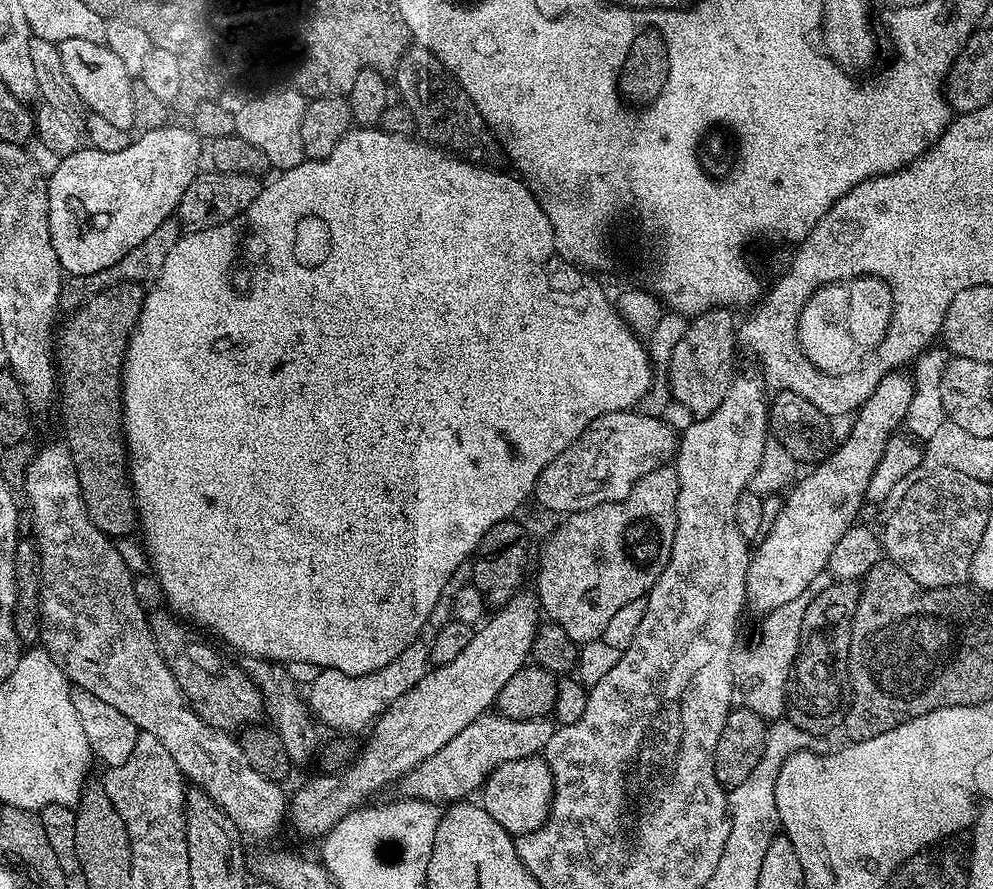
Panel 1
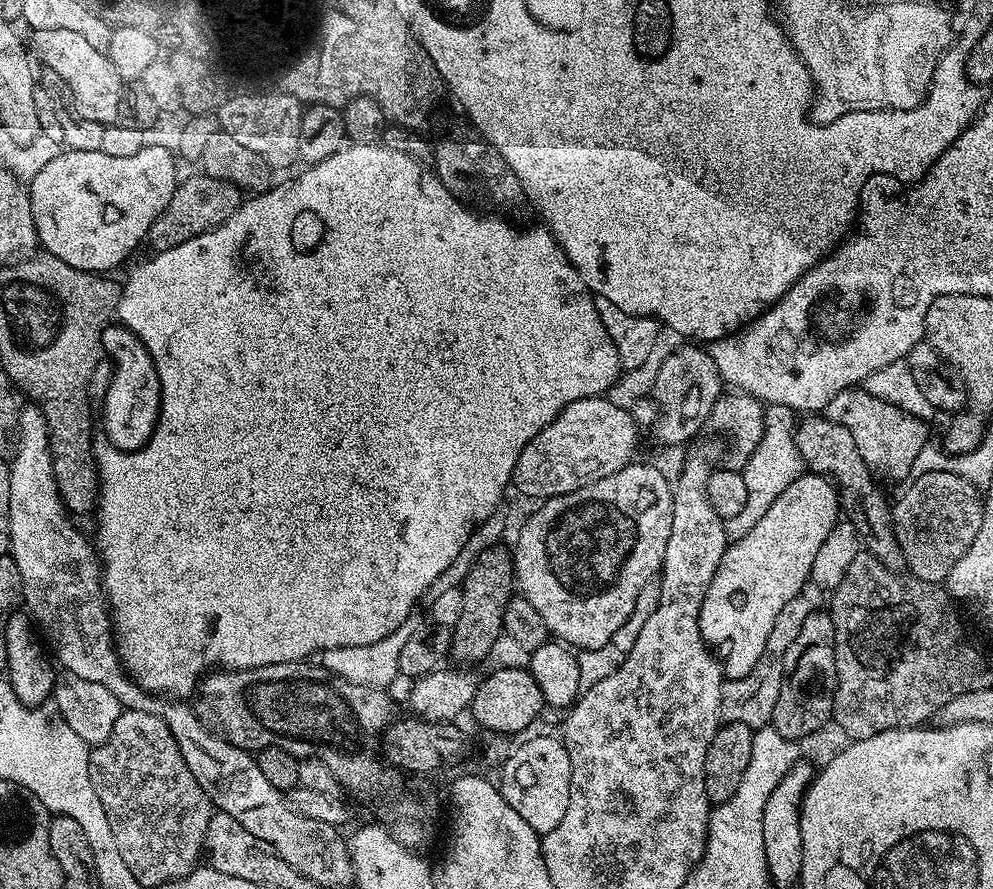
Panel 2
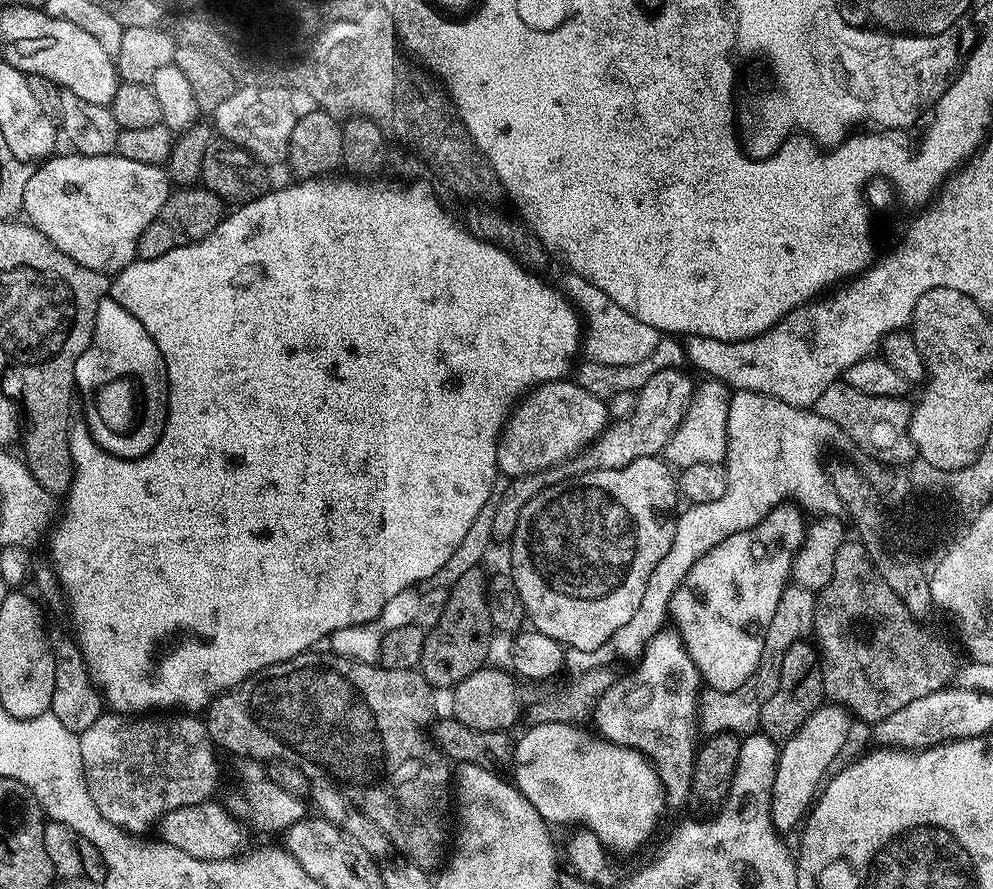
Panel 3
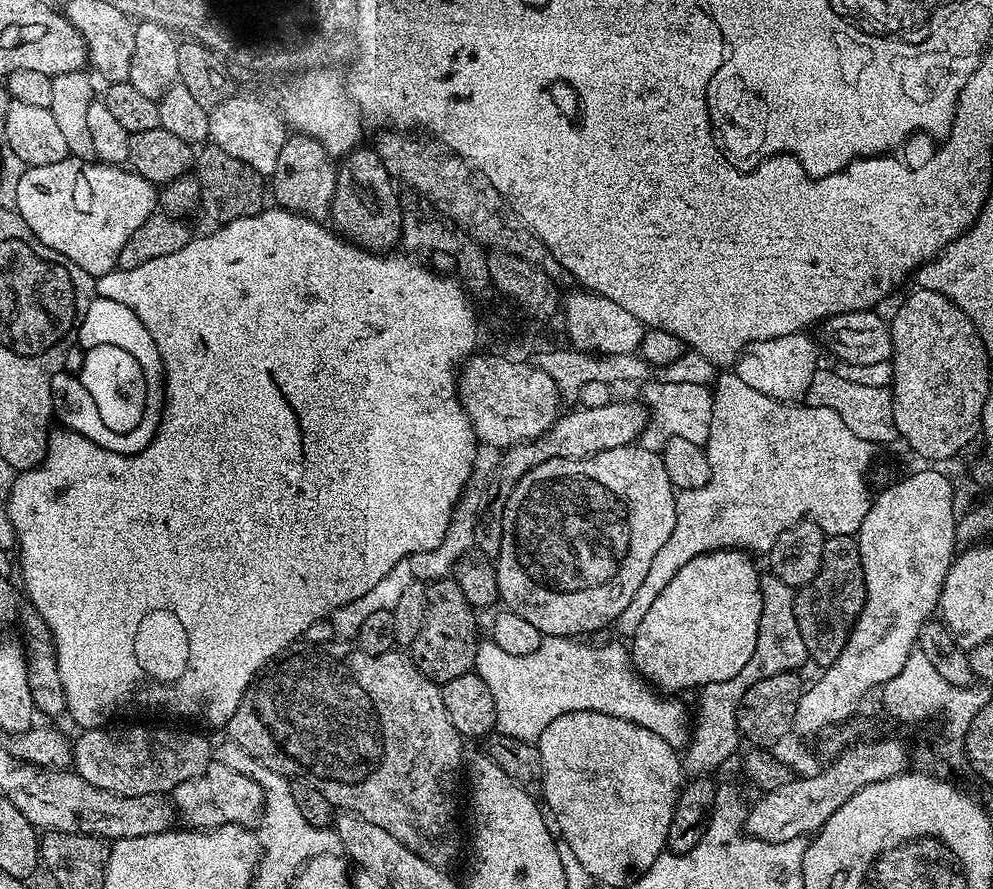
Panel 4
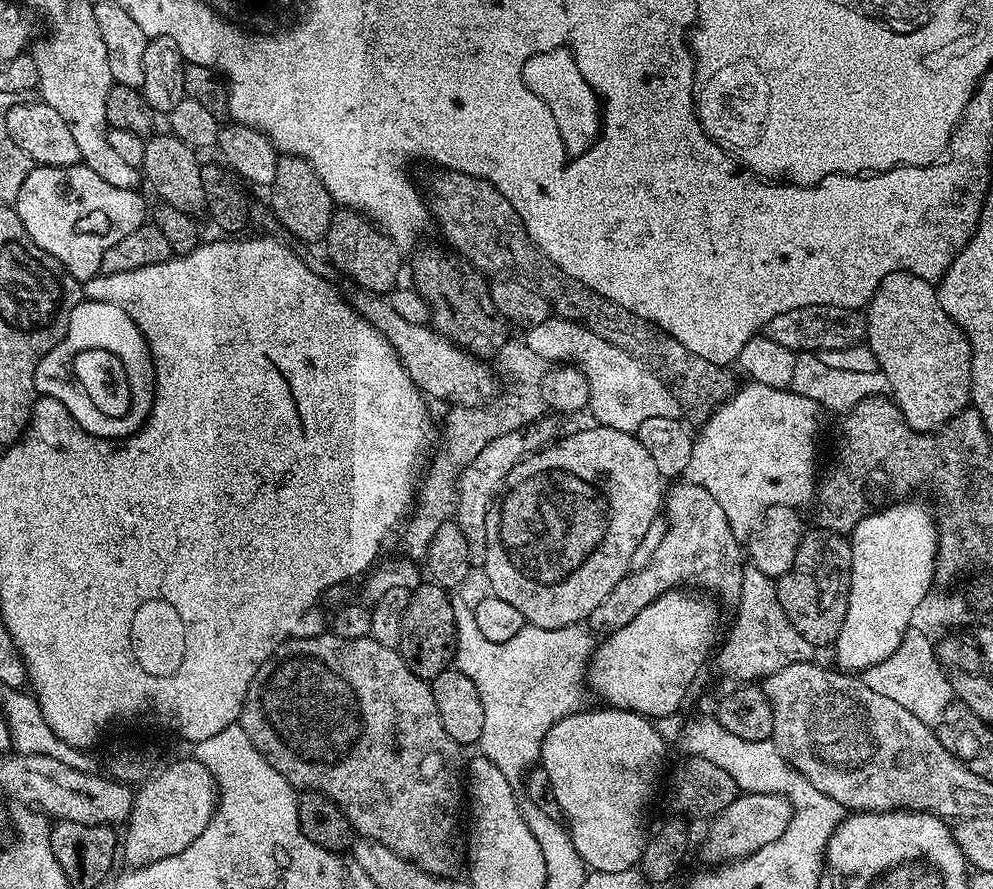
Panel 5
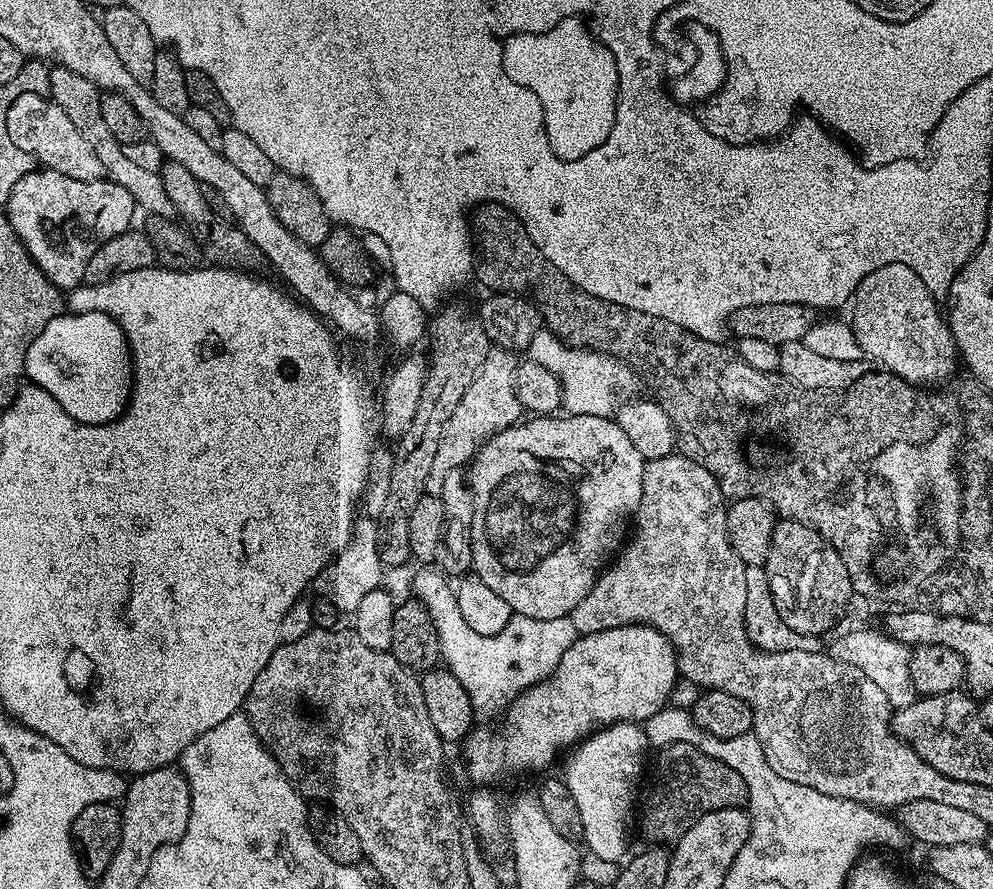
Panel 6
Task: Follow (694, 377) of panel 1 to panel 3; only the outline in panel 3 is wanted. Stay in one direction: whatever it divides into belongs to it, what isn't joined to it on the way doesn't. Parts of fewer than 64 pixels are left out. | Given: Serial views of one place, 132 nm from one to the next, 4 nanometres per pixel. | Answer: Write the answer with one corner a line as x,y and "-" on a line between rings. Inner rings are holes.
671,368
654,374
654,378
650,378
650,382
646,382
646,386
636,393
633,412
628,417
609,423
591,444
567,461
567,471
579,474
594,470
618,470
622,466
630,466
630,462
638,462
638,458
660,456
674,430
678,430
690,404
694,380
686,373

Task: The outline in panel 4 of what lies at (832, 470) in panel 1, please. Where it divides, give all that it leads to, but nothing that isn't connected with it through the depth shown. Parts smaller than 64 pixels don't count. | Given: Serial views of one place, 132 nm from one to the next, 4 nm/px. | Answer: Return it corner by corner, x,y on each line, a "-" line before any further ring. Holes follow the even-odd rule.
731,548
690,558
690,562
670,578
670,586
654,598
650,611
642,617
638,630
630,638
633,669
653,689
664,694
680,694
676,692
684,692
687,688
699,690
710,682
734,678
742,666
750,662
754,646
758,646
758,626
762,618
762,572
748,560
751,560
749,553

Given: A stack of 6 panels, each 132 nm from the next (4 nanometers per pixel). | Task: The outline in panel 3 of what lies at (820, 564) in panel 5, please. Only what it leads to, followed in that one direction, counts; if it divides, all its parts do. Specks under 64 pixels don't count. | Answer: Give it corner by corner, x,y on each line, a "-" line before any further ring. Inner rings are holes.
845,539
844,544
838,546
838,554
834,558
834,574
830,574
830,582
826,582
824,589
816,593
816,605
814,606
812,636
814,637
814,643
818,649
820,658
823,695
827,697
829,701
847,708
853,715
858,714
860,717
870,722
870,724
876,724
886,718
890,718
890,714
894,714
894,710
902,710
910,702
915,702
917,698
926,698
926,694
934,694
938,690
949,687
950,681
955,677
958,671
956,656
934,633
927,632
924,627
925,625
921,623
921,621
915,620
915,618
912,617
910,610
906,610
902,598
898,598
898,594
894,590
890,590
886,578
882,578
882,574
878,574
878,570
870,558
866,546
861,544
859,539

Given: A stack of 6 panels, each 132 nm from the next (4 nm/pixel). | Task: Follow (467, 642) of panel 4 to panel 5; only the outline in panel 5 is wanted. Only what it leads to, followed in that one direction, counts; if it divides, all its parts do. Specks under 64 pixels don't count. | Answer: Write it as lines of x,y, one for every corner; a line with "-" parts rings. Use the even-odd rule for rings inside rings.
421,582
417,588
411,589
411,593
410,606
406,606
406,615
402,618
402,638
398,651
415,676
430,682
442,674
442,670
450,667
456,655
453,597
449,589
435,582

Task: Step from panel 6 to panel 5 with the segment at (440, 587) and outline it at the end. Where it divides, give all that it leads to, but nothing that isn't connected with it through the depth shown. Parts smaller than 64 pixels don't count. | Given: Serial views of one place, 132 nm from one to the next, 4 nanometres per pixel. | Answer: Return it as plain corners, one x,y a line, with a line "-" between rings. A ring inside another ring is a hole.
459,598
453,599
452,617
456,623
455,667
470,677
474,686
478,686
478,698
482,698
482,738
478,745
479,751
490,762
494,762
494,766
498,766
498,770
502,770
508,780
523,781
540,760
546,734
562,718
571,716
581,707
580,699
586,693
588,662
594,651
593,633
578,624
554,630
525,626
509,641
490,642
478,630
471,603
467,604

